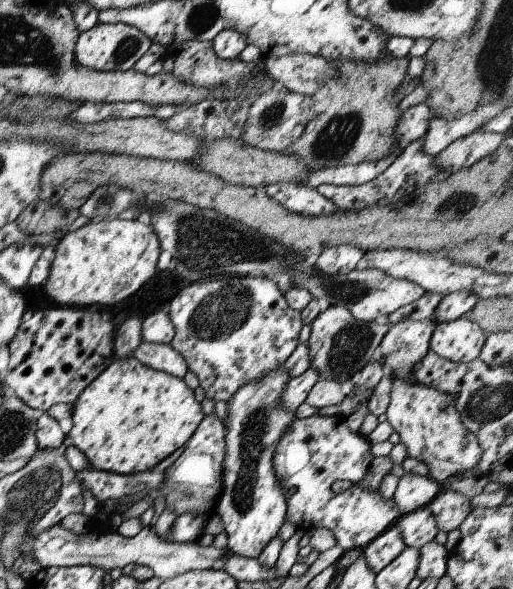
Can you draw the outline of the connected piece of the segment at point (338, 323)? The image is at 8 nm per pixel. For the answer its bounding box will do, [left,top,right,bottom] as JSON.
[308,305,391,386]

